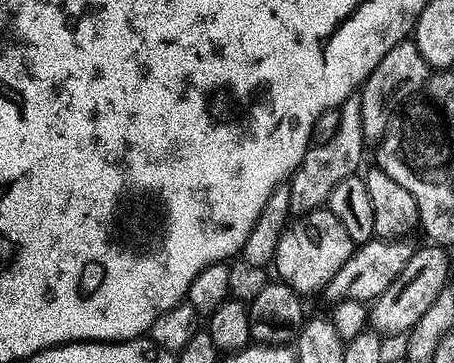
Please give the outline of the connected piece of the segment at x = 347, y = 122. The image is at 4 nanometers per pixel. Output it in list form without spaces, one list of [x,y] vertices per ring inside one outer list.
[[[342,115],[341,122],[333,138],[321,143],[314,143],[305,152],[291,179],[288,181],[289,188],[289,212],[293,218],[304,218],[308,212],[328,205],[331,190],[343,182],[343,178],[354,175],[361,164],[361,155],[365,152],[367,141],[361,129],[360,115]]]

